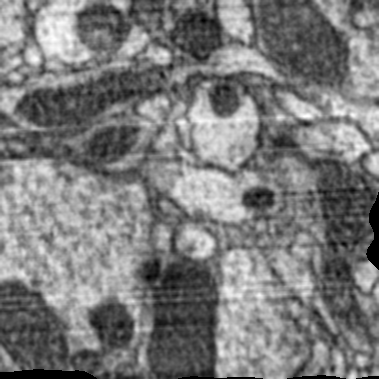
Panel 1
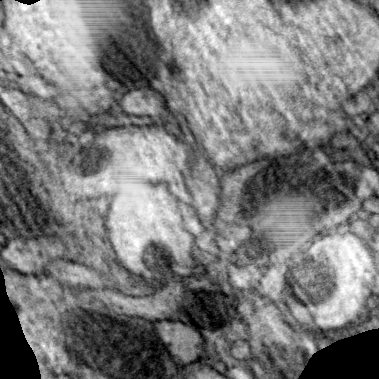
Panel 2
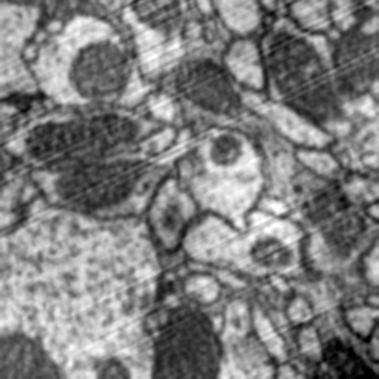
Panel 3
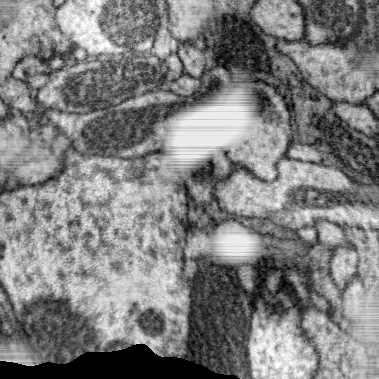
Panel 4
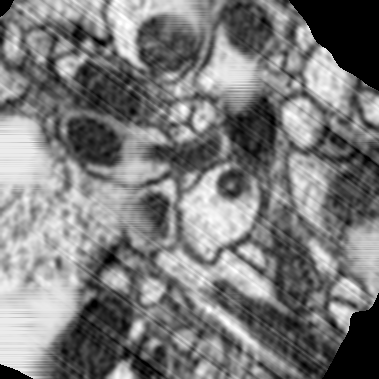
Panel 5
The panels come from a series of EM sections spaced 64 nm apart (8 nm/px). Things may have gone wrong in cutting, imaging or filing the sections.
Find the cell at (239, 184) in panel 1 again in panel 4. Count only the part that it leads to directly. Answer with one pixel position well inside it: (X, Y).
(312, 191)

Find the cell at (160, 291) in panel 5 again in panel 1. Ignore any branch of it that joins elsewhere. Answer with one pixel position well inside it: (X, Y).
(193, 241)

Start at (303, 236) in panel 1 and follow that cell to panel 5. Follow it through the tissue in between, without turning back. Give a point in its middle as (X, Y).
(202, 377)

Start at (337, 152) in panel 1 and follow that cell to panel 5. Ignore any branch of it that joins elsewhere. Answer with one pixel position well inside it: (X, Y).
(348, 289)

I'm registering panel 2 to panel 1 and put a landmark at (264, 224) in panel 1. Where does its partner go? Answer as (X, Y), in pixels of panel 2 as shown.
(84, 141)

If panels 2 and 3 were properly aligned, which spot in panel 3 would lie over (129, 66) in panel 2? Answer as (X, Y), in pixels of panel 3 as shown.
(191, 332)

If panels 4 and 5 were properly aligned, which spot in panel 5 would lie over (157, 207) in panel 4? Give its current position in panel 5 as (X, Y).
(88, 228)

